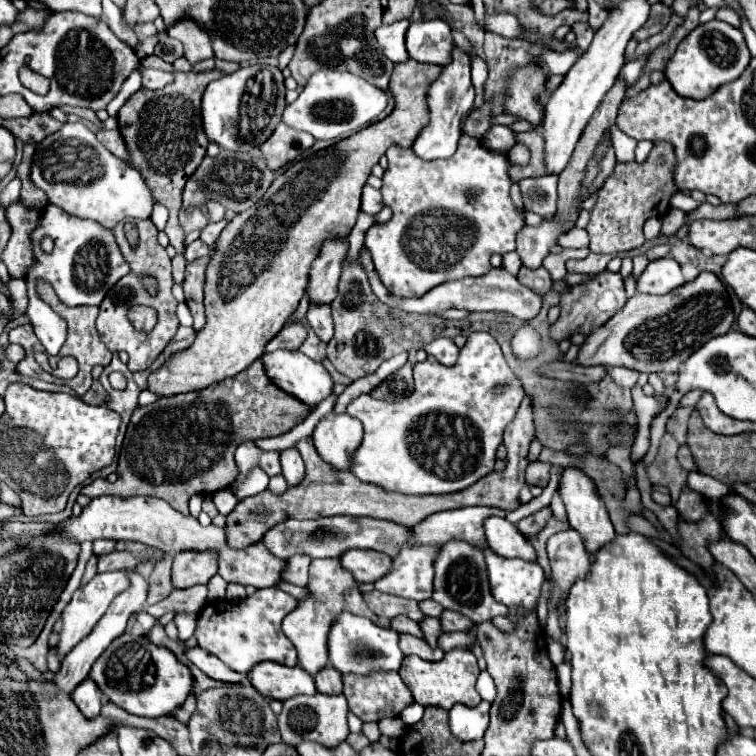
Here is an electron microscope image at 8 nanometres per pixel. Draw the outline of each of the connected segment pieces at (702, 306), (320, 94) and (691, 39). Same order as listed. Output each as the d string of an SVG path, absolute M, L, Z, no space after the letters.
M701 272L693 282L679 286L673 294L635 294L601 328L593 330L577 354L581 366L623 366L637 372L677 372L677 366L701 348L709 338L725 334L735 320L729 294L711 272Z
M319 70L309 78L299 98L285 108L283 122L297 130L313 134L317 140L353 136L361 128L365 128L375 116L379 116L385 110L387 102L389 102L387 90L379 90L377 86L365 82L355 74L337 70Z
M711 20L711 22L699 24L679 42L675 54L665 66L665 78L671 82L673 90L679 96L703 100L709 94L713 94L719 86L739 78L741 72L747 68L749 60L751 60L751 54L745 44L743 32L739 28L733 28L727 22Z

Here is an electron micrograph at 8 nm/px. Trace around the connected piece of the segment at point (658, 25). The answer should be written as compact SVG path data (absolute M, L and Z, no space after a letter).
M653 4L651 6L651 16L649 16L649 20L645 22L645 26L641 26L637 32L635 32L635 38L641 42L641 40L647 40L649 36L653 36L653 34L659 34L665 26L667 26L667 22L669 22L669 18L671 18L671 8L669 6L665 6L665 4Z

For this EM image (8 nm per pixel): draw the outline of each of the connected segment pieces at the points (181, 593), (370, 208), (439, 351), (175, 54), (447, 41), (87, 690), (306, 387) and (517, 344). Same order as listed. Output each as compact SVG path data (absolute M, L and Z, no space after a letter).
M195 586L189 590L173 590L171 596L161 600L155 606L147 606L145 612L158 619L165 612L181 612L181 614L195 614L207 602L207 586Z
M369 184L363 188L363 198L361 198L361 210L367 214L377 214L383 208L383 198L381 192L371 188Z
M437 338L437 340L433 340L431 344L423 346L423 350L425 350L429 356L437 358L443 366L453 366L453 364L457 362L457 356L459 356L459 348L457 348L455 342L449 340L449 338Z
M161 36L159 44L155 46L155 56L163 58L165 62L175 62L177 58L183 56L183 44L175 38L169 36Z
M417 20L407 30L407 52L417 62L443 66L453 46L451 26L445 20Z
M87 678L81 682L81 686L77 686L77 692L73 692L73 702L85 718L97 718L103 706L101 690L97 690L97 686L93 686L93 680Z
M299 350L269 352L261 360L267 376L307 406L319 404L333 390L333 380L323 364L307 358Z
M525 324L513 336L511 346L513 346L513 354L517 356L517 360L521 360L521 362L529 360L539 352L539 334L533 330L533 326Z

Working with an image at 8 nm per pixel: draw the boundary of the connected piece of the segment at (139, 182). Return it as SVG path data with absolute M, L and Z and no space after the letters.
M67 122L37 144L31 180L47 194L51 204L77 218L95 220L103 228L113 228L127 216L145 220L155 204L143 176L125 160L113 156L83 122Z

